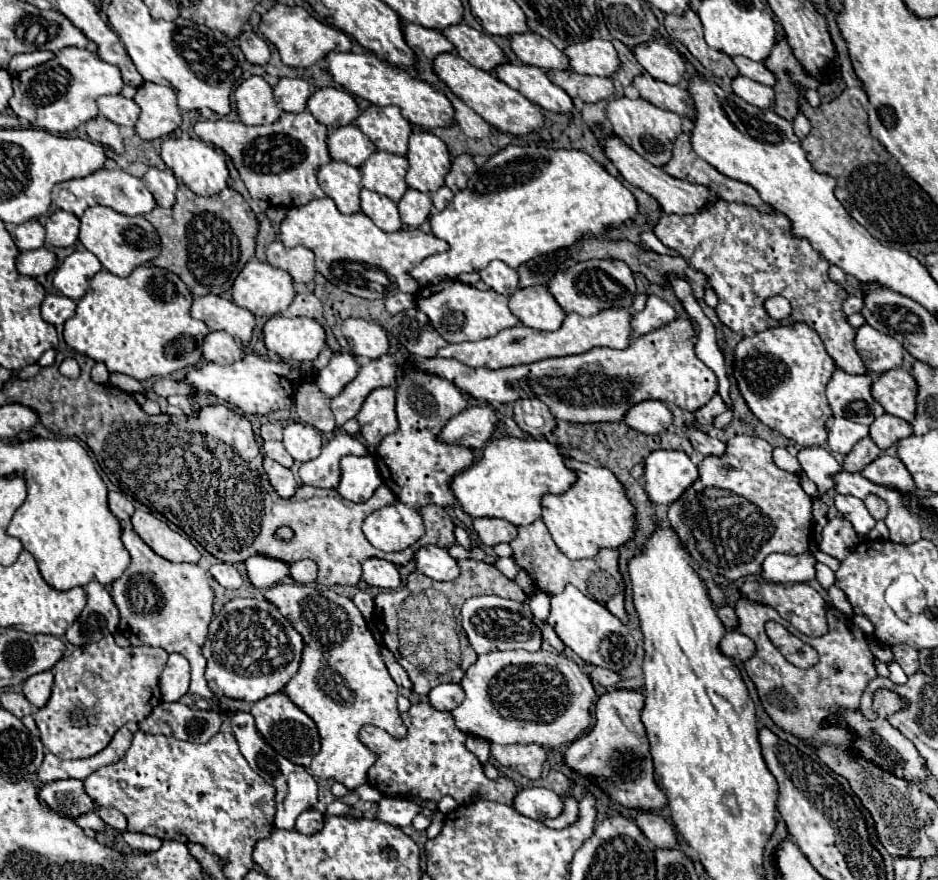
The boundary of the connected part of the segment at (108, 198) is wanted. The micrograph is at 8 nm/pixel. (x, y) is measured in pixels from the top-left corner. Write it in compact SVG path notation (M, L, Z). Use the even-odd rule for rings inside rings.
M99 169L99 171L95 171L87 177L81 177L81 179L71 179L71 181L57 183L53 187L51 199L57 205L57 209L69 211L77 217L81 217L83 211L87 207L93 207L93 205L105 205L105 207L111 207L117 213L123 213L123 215L145 215L151 209L155 209L155 199L151 195L151 191L145 187L145 183L137 177L121 171L121 169L113 169L113 171Z

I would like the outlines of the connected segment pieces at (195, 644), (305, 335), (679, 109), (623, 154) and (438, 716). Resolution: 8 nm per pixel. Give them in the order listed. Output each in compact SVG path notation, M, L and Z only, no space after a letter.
M133 529L123 531L123 543L131 553L131 565L111 585L111 597L119 609L117 631L125 635L131 645L163 647L167 653L181 653L191 663L189 693L209 699L211 705L219 705L223 713L231 713L225 703L215 699L203 677L205 657L201 655L201 645L207 637L207 625L213 617L215 601L207 573L195 563L171 563L159 557L141 541L141 537Z
M271 317L263 327L263 343L287 361L313 361L327 347L323 327L309 317Z
M647 73L635 77L633 85L639 89L641 97L653 103L655 107L679 113L679 117L689 119L689 121L695 119L695 109L691 107L691 95L687 93L687 89L679 85L667 85L663 81L653 79Z
M615 135L605 137L605 155L611 159L611 163L617 167L617 171L623 175L623 179L629 185L635 185L641 191L653 195L659 201L659 205L663 207L663 211L667 211L667 213L677 213L677 215L697 213L703 205L707 205L709 199L713 199L713 195L711 195L711 191L707 187L703 187L703 185L691 185L687 181L681 181L681 179L675 179L675 177L667 175L661 167L655 167L649 161L645 161L641 155L637 155L631 147L627 147Z
M417 703L411 705L401 719L407 727L405 739L395 739L373 725L365 725L361 729L361 741L377 753L377 761L369 769L369 783L385 797L405 797L407 793L417 793L421 799L441 801L445 795L451 795L457 803L465 803L473 793L479 793L487 801L505 805L513 803L517 793L515 783L505 777L499 777L497 781L485 777L479 759L465 747L467 735L455 727L451 713L437 711L429 703Z

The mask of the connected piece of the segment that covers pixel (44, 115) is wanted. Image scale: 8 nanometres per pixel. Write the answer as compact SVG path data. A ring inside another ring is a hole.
M65 47L51 61L13 75L15 95L9 101L9 109L37 129L65 135L99 115L97 99L101 95L119 95L121 89L121 73L115 65L97 59L89 49Z

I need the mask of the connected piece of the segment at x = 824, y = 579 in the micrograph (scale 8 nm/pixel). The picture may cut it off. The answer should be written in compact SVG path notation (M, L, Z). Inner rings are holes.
M817 563L817 581L821 583L821 587L829 587L829 585L833 585L835 583L835 573L827 567L827 565L821 565L821 563Z

